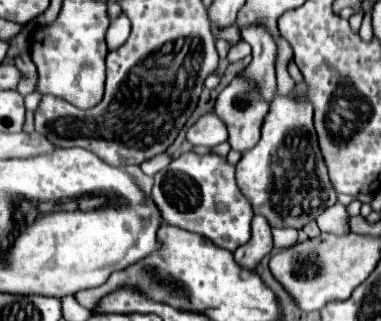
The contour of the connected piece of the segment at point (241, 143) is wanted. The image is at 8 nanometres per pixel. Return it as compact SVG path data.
M236 76L232 80L232 84L228 88L224 88L222 94L218 96L214 112L220 116L220 120L224 120L226 128L228 128L230 148L244 154L250 148L254 148L260 140L260 126L262 126L264 116L268 112L268 102L262 100L258 88L252 82L244 82L244 80L240 80L240 76Z

